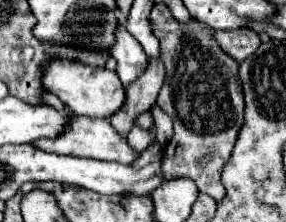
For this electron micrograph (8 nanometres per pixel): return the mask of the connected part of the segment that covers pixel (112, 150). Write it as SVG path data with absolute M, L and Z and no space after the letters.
M74 114L74 126L66 130L66 134L58 134L58 138L40 138L34 142L36 148L64 154L64 156L80 156L80 158L94 158L94 160L106 160L106 162L120 162L120 164L132 164L136 160L132 148L126 140L122 140L116 130L110 126L108 120L90 120L84 116Z

